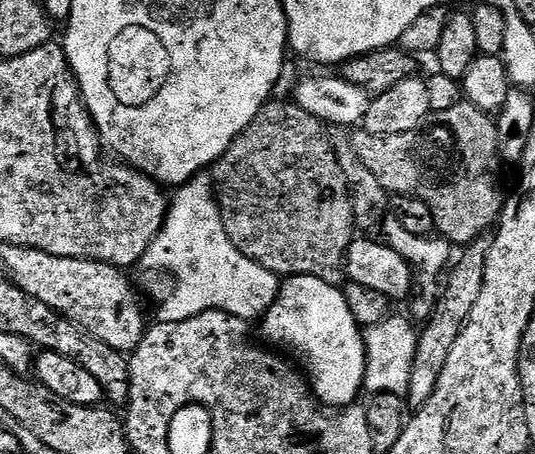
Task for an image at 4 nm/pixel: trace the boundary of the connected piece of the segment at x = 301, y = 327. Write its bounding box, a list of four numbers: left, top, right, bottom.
[261,273,367,409]

